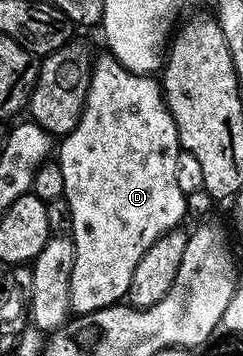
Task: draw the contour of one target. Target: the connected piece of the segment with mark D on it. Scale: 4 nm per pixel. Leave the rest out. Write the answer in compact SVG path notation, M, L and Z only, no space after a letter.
M111 55L98 56L93 63L93 74L91 75L91 83L87 91L87 99L85 106L81 112L81 118L75 128L60 138L59 153L61 149L61 157L59 156L59 164L63 175L66 179L73 177L81 177L81 189L85 193L97 193L97 198L92 201L91 198L85 197L81 201L81 209L79 205L79 233L81 229L81 241L75 244L75 267L71 271L71 299L69 304L74 314L94 313L100 309L106 309L108 305L118 304L128 294L129 284L131 283L131 275L135 271L135 263L139 263L139 259L143 259L143 255L147 251L147 247L151 247L151 243L155 243L155 239L159 239L165 233L170 233L182 224L181 220L186 220L185 198L186 190L181 190L181 181L177 178L177 153L179 154L179 142L177 139L177 128L175 127L175 119L171 115L171 111L165 105L165 95L161 91L160 80L156 76L146 75L143 73L132 73L127 71L127 67L123 67L123 63L119 63Z

